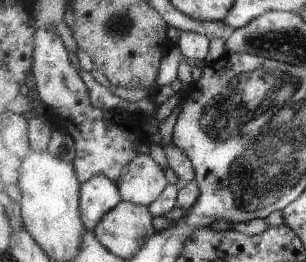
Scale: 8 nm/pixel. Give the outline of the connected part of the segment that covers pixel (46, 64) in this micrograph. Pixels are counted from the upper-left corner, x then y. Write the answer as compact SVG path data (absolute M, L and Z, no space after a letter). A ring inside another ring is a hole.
M45 28L38 30L35 36L34 51L34 85L39 99L55 113L55 124L63 128L63 134L71 132L77 154L72 162L78 174L79 181L86 182L93 176L104 175L117 185L121 182L127 164L138 156L136 146L143 140L138 135L132 136L127 129L115 120L115 112L105 112L95 108L89 100L89 90L75 66L71 64L65 42L56 32ZM107 120L107 122L105 122Z

